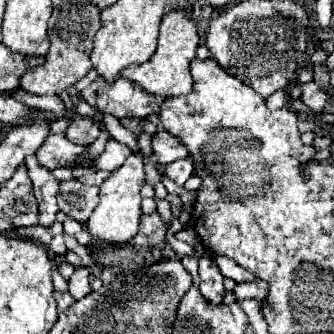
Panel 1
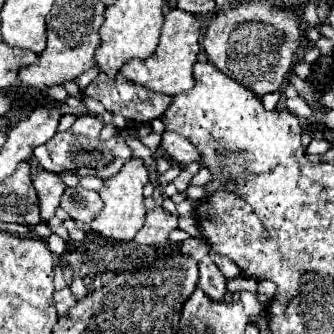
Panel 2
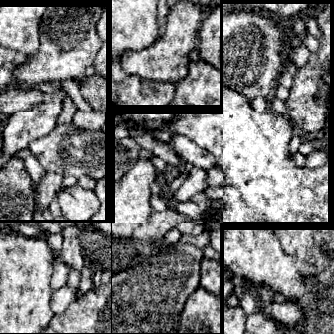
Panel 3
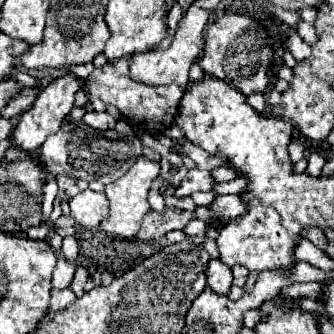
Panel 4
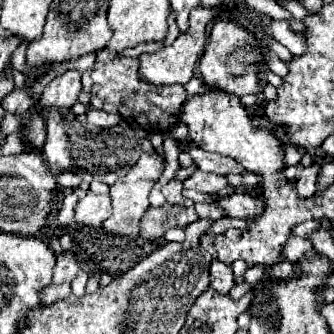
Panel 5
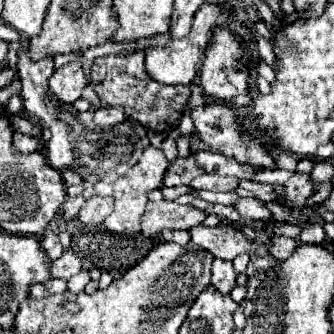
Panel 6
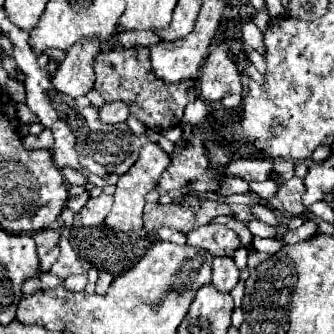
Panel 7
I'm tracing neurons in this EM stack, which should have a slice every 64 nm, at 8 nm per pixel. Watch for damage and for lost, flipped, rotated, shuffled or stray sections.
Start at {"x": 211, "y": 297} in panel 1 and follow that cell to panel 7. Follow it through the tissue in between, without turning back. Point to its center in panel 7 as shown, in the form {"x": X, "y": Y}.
{"x": 226, "y": 276}

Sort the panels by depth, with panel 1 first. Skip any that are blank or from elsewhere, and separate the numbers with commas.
1, 2, 3, 4, 5, 6, 7

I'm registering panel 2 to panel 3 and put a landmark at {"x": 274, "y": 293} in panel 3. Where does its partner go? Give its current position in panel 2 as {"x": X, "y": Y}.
{"x": 273, "y": 286}

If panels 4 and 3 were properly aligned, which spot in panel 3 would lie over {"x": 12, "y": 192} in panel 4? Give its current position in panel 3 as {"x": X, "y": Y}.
{"x": 5, "y": 189}

